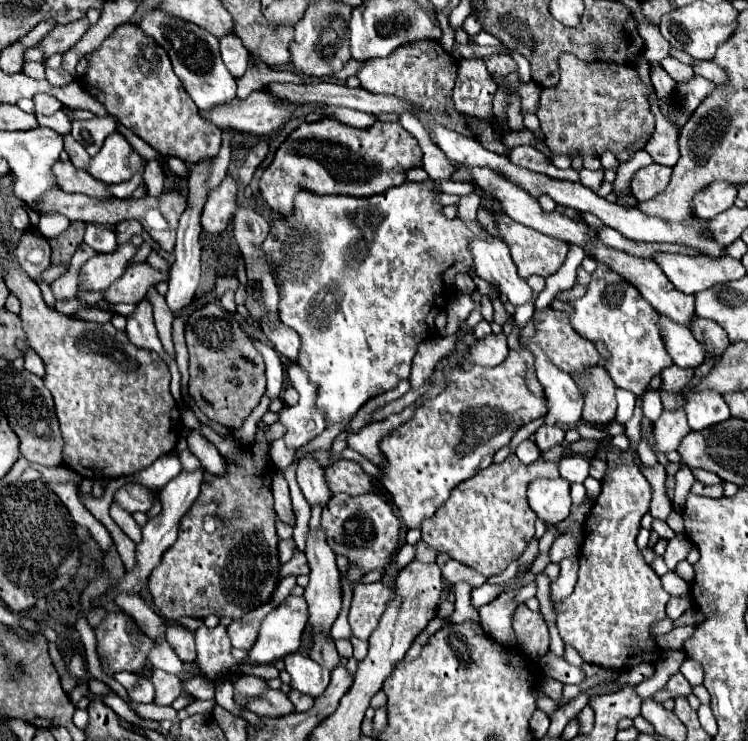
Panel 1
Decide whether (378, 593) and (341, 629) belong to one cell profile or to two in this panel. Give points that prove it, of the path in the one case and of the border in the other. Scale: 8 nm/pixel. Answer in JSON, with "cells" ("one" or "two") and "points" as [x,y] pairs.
{"cells":"two","points":[[353,591],[354,595],[352,596],[350,613],[348,614],[350,626],[352,627],[353,633]]}

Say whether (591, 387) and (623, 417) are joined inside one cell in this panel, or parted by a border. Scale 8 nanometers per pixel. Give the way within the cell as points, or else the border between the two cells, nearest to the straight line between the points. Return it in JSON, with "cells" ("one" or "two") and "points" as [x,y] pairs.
{"cells":"two","points":[[615,419],[617,414],[616,391],[619,387]]}

